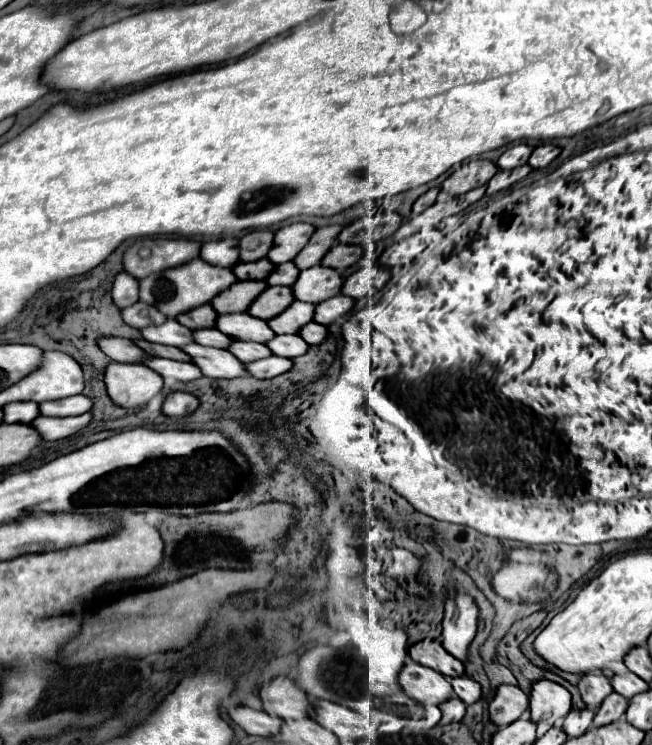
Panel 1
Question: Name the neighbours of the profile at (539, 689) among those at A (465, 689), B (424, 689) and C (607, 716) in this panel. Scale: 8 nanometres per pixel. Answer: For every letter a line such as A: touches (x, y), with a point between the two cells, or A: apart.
A: apart
B: apart
C: apart

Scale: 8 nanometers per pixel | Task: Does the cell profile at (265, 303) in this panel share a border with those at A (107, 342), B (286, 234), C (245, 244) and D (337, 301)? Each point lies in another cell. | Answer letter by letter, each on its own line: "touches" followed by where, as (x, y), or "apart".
A: apart
B: apart
C: apart
D: apart

